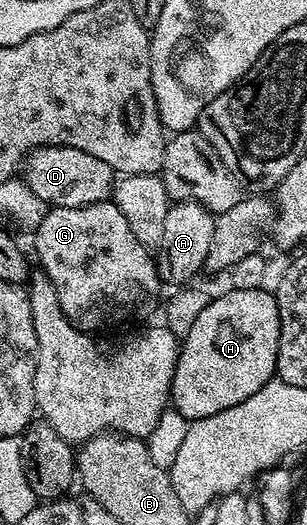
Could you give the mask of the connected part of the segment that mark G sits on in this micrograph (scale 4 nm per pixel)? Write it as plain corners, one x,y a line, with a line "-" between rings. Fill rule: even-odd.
114,201
98,202
81,208
52,206
48,209
45,218
41,220
40,226
33,231
33,237
35,237
35,254
39,257
38,269
49,276
49,280
57,292
57,304
61,304
61,312
65,312
68,320
74,326
78,326
80,330
84,332
103,330
106,326
115,326
118,322
129,321
130,318
143,318
154,308
155,301
159,298
159,286
161,287
156,259
153,257
152,251
143,246
141,240
137,240
137,236
133,236
133,228
129,228
129,223
125,221
125,216
121,216
121,212
115,207

